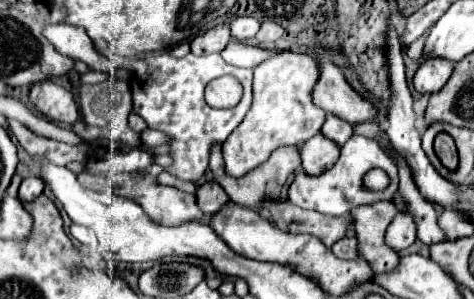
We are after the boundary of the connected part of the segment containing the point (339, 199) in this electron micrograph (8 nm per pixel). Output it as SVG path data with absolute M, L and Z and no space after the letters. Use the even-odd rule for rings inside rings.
M353 134L349 138L349 142L345 142L345 146L341 148L341 156L339 156L337 164L331 170L327 170L325 174L311 176L311 174L295 172L295 180L291 182L291 186L287 190L287 198L289 198L291 204L295 204L299 208L315 210L315 212L321 212L321 214L327 214L327 216L343 216L357 206L367 206L371 202L391 200L393 194L397 192L397 186L399 186L399 176L397 176L395 162L383 152L383 148L375 140ZM371 168L383 168L389 174L391 184L383 192L363 190L363 174Z

